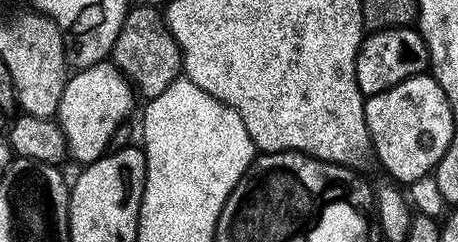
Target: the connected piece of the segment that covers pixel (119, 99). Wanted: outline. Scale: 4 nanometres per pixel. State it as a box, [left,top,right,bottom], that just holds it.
[54,60,138,164]

